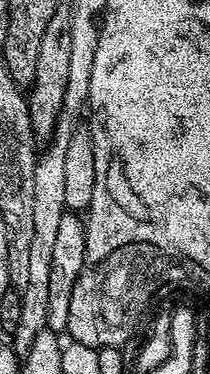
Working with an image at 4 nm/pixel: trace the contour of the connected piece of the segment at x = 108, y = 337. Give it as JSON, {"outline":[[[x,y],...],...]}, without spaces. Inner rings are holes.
{"outline":[[[129,243],[112,251],[108,258],[82,268],[68,305],[66,331],[73,342],[95,349],[125,348],[125,343],[133,337],[142,314],[145,311],[147,314],[154,298],[152,281],[157,280],[159,268],[151,259],[151,252],[144,249],[143,244]]]}

